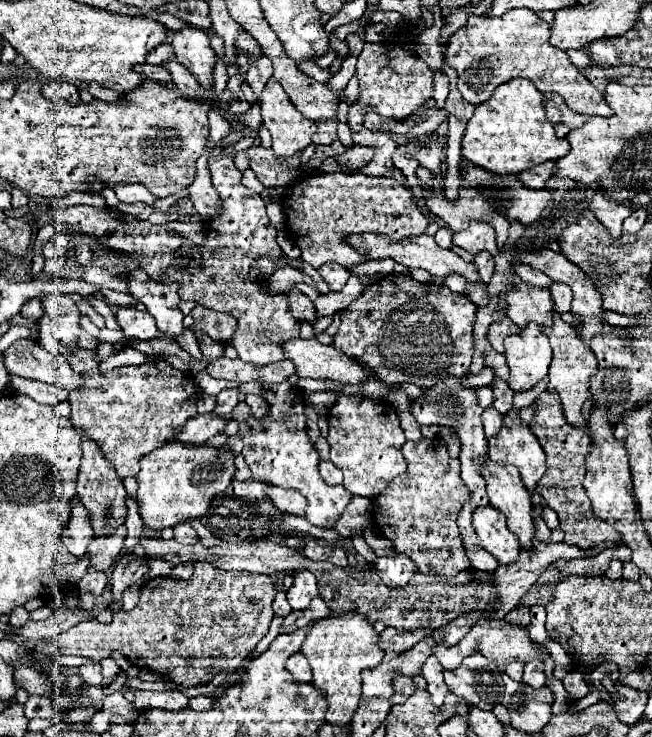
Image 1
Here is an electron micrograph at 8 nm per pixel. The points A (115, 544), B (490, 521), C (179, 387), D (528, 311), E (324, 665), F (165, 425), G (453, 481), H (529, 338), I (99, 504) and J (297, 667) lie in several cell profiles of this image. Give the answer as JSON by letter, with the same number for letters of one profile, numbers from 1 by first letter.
{"A":1,"B":2,"C":3,"D":4,"E":5,"F":3,"G":6,"H":7,"I":8,"J":9}

